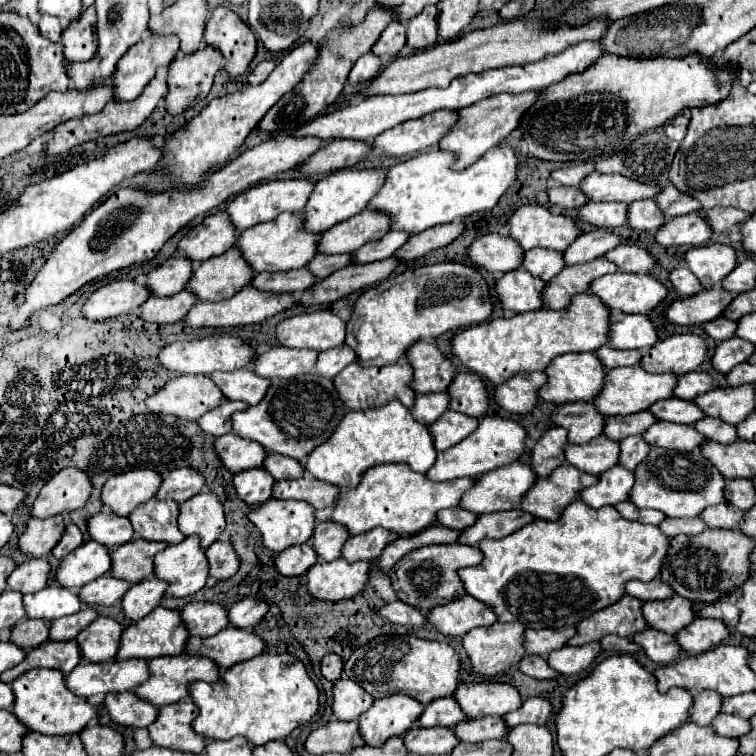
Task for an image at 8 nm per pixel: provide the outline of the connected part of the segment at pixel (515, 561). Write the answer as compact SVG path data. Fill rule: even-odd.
M582 500L566 506L558 520L534 520L524 528L500 538L480 542L484 560L478 566L460 568L458 576L464 590L476 600L492 606L498 622L520 620L526 628L564 628L576 626L584 618L600 608L614 604L624 594L624 582L642 580L650 582L660 572L660 562L666 554L668 538L658 526L624 520L614 506L590 508Z

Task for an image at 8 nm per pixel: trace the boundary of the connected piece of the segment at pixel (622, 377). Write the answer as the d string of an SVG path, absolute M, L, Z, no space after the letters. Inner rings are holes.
M640 366L614 368L614 370L606 372L604 386L592 402L594 402L596 410L604 416L616 416L616 414L626 416L626 414L646 410L656 400L670 398L674 384L676 384L676 376L672 376L672 374L650 374L650 372L644 372Z

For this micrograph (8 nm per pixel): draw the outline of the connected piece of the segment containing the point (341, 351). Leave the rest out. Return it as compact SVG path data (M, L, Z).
M338 346L338 348L330 348L330 350L320 352L314 370L318 376L334 378L344 366L352 364L354 360L356 360L356 354L352 354L352 350L348 350L348 346Z

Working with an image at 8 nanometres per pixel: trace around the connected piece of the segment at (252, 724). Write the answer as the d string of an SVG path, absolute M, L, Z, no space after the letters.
M264 652L224 670L220 680L216 684L192 682L188 688L192 702L200 710L192 730L204 738L230 740L232 736L244 736L250 744L258 746L286 738L318 710L318 688L308 678L304 664L290 654Z

